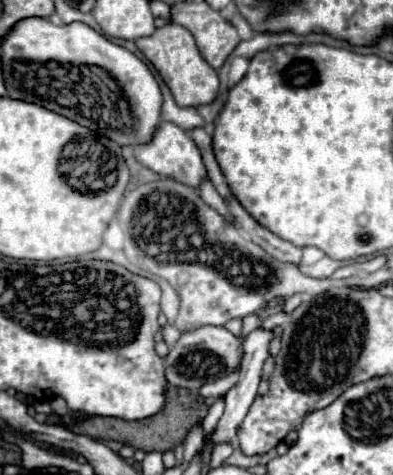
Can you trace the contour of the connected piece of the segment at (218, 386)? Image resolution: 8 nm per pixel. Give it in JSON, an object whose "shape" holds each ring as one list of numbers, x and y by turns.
{"shape":[[235,371,235,373,231,373,231,375,227,375,227,377,223,377,223,379,215,381,215,383,203,385,203,387,199,389,199,395,201,395,203,399,207,399,207,397,225,397,225,395,227,395,227,391,231,389,231,385,235,385,237,377,239,377,239,373]]}

